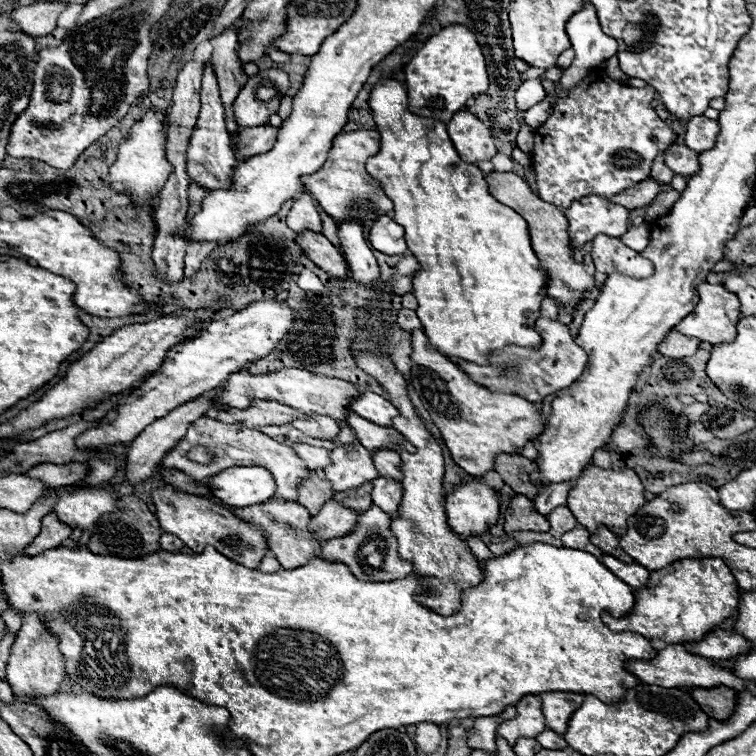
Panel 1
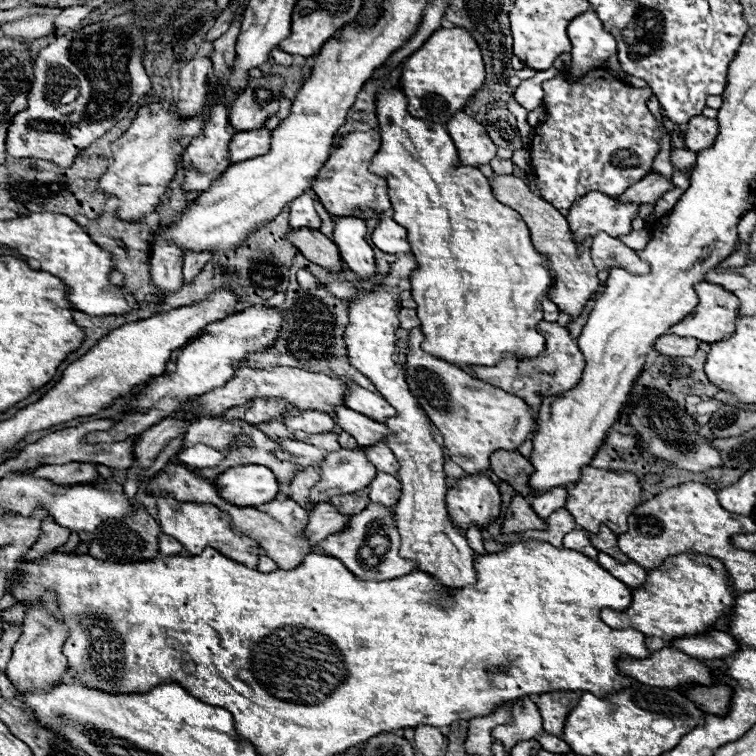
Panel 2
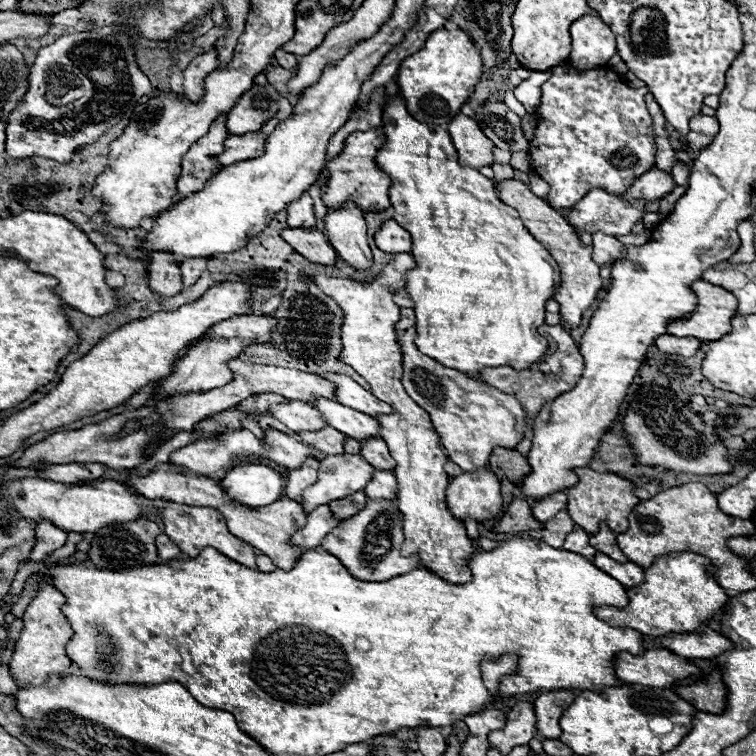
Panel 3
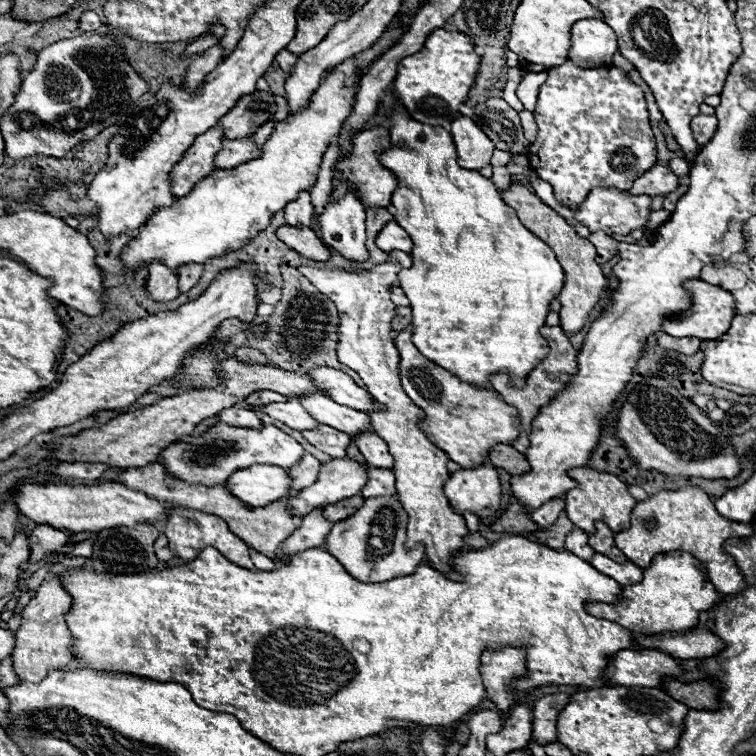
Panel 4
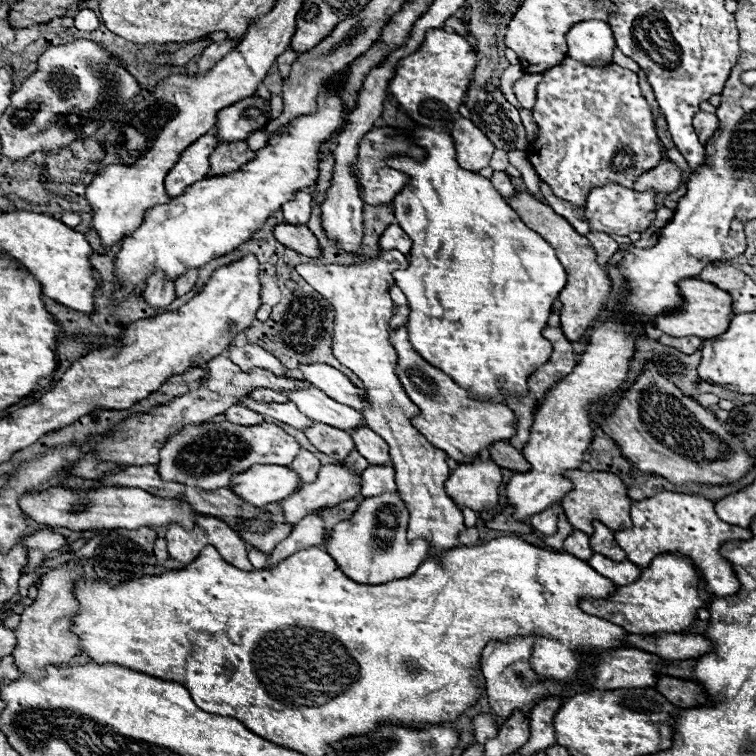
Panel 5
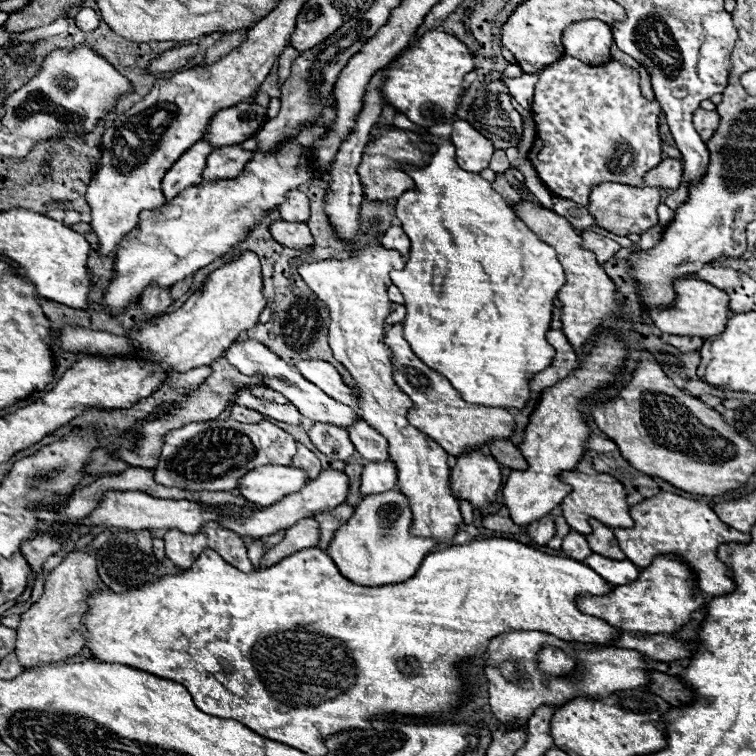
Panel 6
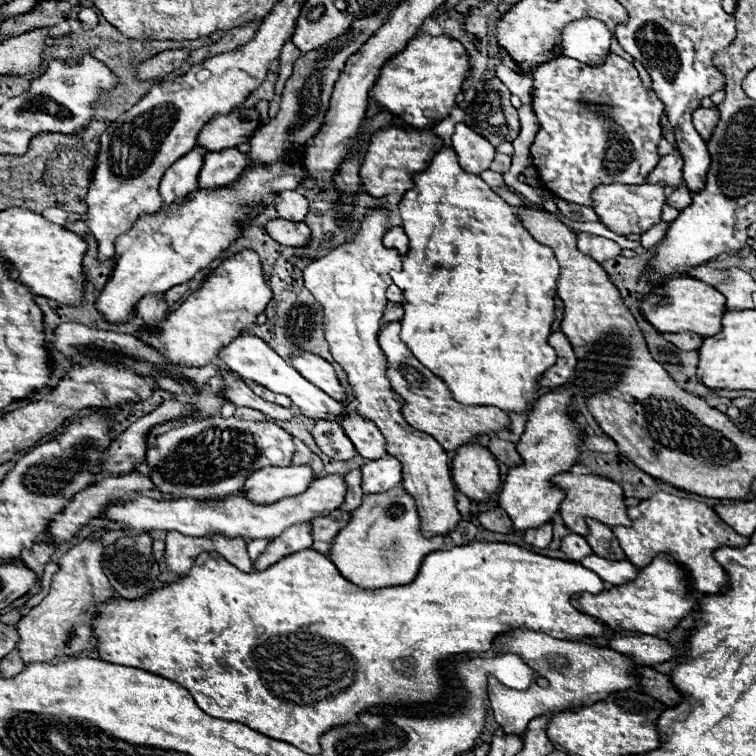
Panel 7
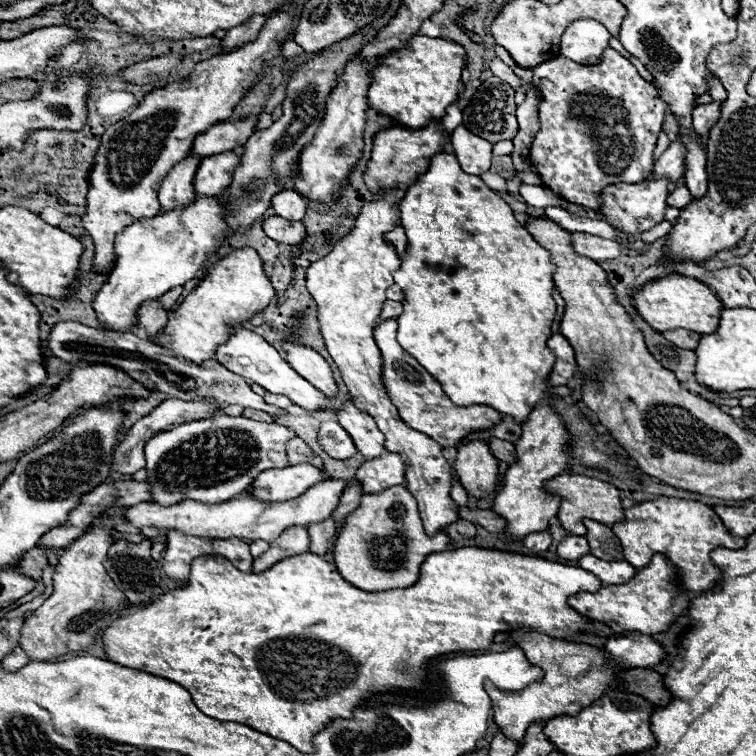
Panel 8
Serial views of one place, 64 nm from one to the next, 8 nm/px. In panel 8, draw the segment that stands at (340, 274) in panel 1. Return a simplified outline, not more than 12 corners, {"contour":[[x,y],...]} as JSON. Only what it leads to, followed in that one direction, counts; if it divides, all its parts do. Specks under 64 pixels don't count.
{"contour":[[280,216],[262,222],[262,230],[280,244],[300,244],[302,222],[290,224]]}

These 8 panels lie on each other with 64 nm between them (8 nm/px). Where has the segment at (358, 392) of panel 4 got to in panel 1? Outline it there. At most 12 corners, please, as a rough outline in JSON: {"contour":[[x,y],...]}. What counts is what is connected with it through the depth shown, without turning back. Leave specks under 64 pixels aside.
{"contour":[[360,392],[350,406],[358,416],[392,426],[398,410],[374,392]]}

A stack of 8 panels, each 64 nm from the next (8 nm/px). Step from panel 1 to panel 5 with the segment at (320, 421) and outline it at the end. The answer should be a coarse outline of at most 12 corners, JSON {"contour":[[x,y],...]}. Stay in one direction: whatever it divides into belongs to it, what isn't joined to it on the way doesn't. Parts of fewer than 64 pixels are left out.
{"contour":[[246,396],[246,408],[304,430],[312,420],[286,404],[256,402]]}

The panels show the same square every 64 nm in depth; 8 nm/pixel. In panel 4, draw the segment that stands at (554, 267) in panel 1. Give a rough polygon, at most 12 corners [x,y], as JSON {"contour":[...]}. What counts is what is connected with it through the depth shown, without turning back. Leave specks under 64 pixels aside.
{"contour":[[522,184],[502,198],[556,252],[566,334],[582,330],[608,280],[596,248]]}

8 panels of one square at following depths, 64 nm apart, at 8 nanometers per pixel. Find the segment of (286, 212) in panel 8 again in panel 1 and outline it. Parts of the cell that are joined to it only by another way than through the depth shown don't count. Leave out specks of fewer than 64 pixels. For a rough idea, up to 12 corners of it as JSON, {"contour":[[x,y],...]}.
{"contour":[[302,194],[288,214],[288,226],[298,234],[322,230],[318,208]]}

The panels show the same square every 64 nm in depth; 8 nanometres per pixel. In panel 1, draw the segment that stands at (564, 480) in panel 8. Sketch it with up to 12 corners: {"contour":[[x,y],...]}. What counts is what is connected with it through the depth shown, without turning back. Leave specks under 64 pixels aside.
{"contour":[[584,468],[568,508],[616,536],[646,504],[634,470]]}

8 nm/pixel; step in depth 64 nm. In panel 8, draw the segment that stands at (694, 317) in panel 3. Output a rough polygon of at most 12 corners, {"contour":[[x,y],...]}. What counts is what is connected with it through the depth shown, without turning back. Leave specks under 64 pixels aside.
{"contour":[[668,274],[634,292],[656,332],[712,334],[722,302],[700,280]]}

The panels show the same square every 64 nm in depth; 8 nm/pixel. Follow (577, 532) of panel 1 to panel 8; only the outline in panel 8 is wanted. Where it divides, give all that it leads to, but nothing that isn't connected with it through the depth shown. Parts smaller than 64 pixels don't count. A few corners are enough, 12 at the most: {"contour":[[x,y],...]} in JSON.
{"contour":[[566,536],[558,548],[564,560],[586,556],[588,542],[584,536]]}

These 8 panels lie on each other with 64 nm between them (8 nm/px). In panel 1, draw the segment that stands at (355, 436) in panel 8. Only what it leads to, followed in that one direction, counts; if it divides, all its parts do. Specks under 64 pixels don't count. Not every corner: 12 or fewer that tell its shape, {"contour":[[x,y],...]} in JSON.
{"contour":[[388,448],[372,452],[382,476],[402,478],[400,456]]}

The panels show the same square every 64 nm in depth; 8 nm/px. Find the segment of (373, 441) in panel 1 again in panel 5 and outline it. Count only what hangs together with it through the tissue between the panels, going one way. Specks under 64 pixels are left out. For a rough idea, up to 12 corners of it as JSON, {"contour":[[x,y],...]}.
{"contour":[[304,382],[286,390],[310,420],[352,432],[362,412],[332,400]]}

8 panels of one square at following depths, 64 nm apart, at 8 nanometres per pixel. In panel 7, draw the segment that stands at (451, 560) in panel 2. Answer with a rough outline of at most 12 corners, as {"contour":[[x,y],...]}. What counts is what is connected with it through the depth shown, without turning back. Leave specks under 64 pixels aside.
{"contour":[[388,210],[304,268],[358,414],[402,462],[424,536],[460,520],[444,448],[402,418],[378,346]]}

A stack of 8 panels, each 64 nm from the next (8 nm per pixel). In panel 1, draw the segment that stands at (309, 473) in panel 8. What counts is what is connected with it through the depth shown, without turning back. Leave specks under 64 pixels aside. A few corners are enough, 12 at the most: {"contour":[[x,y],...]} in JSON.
{"contour":[[262,466],[226,468],[208,486],[236,508],[276,492]]}

